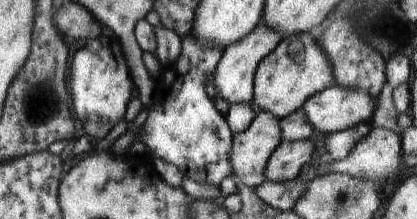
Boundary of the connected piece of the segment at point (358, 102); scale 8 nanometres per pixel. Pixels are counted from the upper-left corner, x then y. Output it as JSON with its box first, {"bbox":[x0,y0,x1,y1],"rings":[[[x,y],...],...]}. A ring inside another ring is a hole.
{"bbox":[301,85,377,137],"rings":[[[335,85],[306,99],[301,109],[314,129],[328,137],[367,122],[376,107],[377,97]]]}

